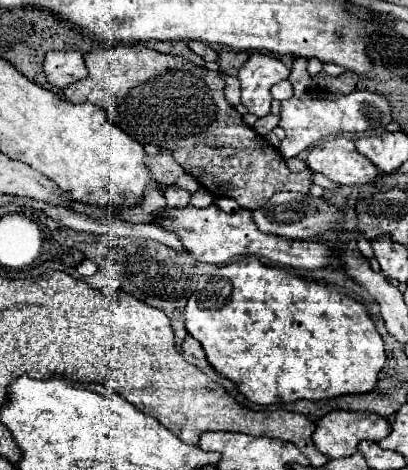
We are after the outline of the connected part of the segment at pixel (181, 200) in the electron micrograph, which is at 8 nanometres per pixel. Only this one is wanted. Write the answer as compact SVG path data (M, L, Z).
M169 186L165 192L165 198L167 198L167 204L169 206L175 206L175 208L183 208L187 204L191 204L191 192L187 190L181 190L181 188L175 188L175 186Z

